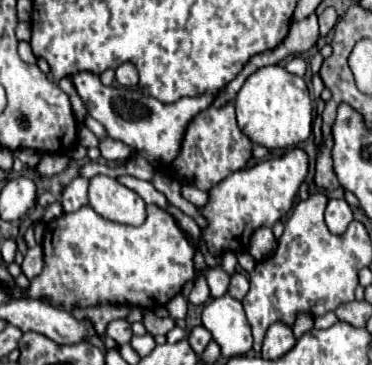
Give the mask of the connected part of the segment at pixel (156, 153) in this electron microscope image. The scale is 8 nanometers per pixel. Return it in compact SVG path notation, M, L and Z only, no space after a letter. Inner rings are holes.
M79 72L73 78L73 86L83 100L89 116L99 120L105 128L107 134L113 140L121 140L135 148L147 162L155 166L167 166L171 160L179 154L181 138L185 132L185 126L191 122L191 118L201 112L203 108L209 108L213 104L213 94L201 94L195 98L181 98L173 104L163 104L151 96L141 94L135 88L115 88L115 86L105 86L101 84L97 74L91 72ZM123 94L123 98L121 98Z

